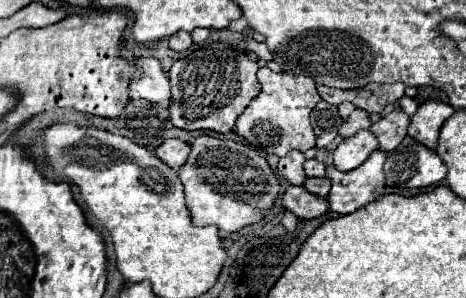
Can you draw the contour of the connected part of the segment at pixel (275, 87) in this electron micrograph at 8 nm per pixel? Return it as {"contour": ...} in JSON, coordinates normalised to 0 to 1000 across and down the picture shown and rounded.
{"contour":[[[575,225],[554,232],[558,319],[536,339],[528,372],[506,406],[502,440],[536,487],[562,513],[584,513],[614,527],[622,507],[639,500],[657,513],[678,487],[678,460],[665,419],[665,379],[687,339],[678,285],[665,258],[631,258],[614,245],[588,245]]]}

